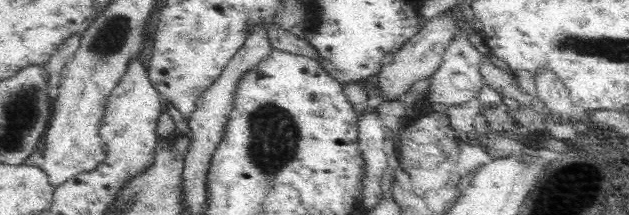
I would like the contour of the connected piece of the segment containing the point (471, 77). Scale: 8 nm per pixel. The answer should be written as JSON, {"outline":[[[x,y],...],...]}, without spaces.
{"outline":[[[463,31],[460,32],[444,49],[442,61],[438,65],[434,75],[430,77],[429,101],[442,109],[451,105],[457,105],[477,96],[485,85],[479,70],[482,61],[481,54],[469,44],[465,33]]]}

